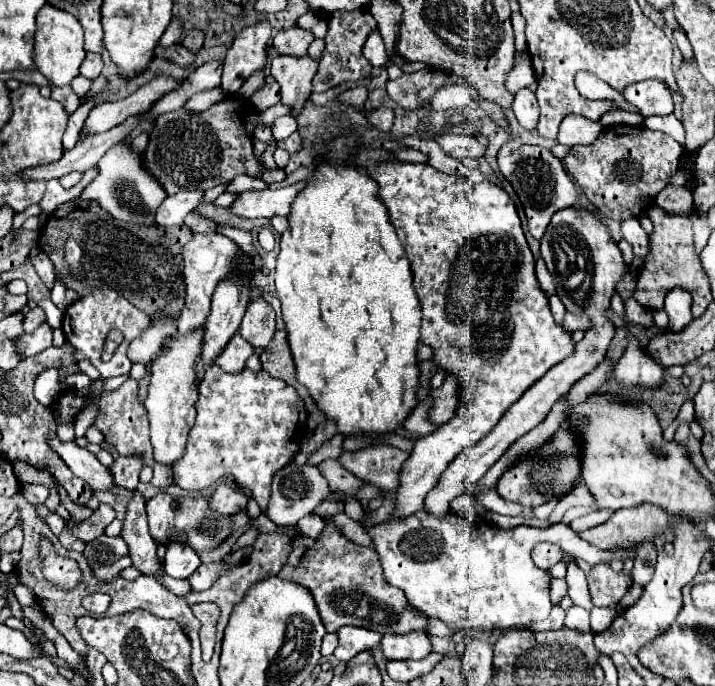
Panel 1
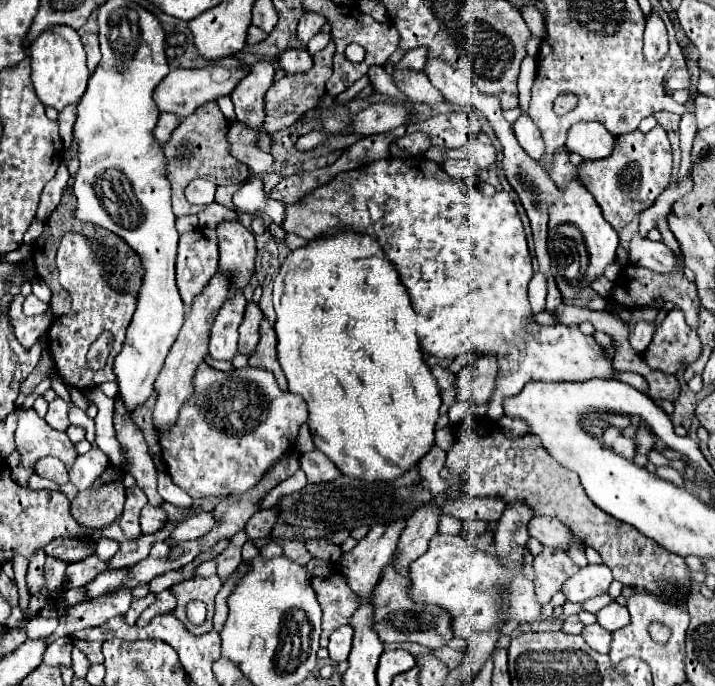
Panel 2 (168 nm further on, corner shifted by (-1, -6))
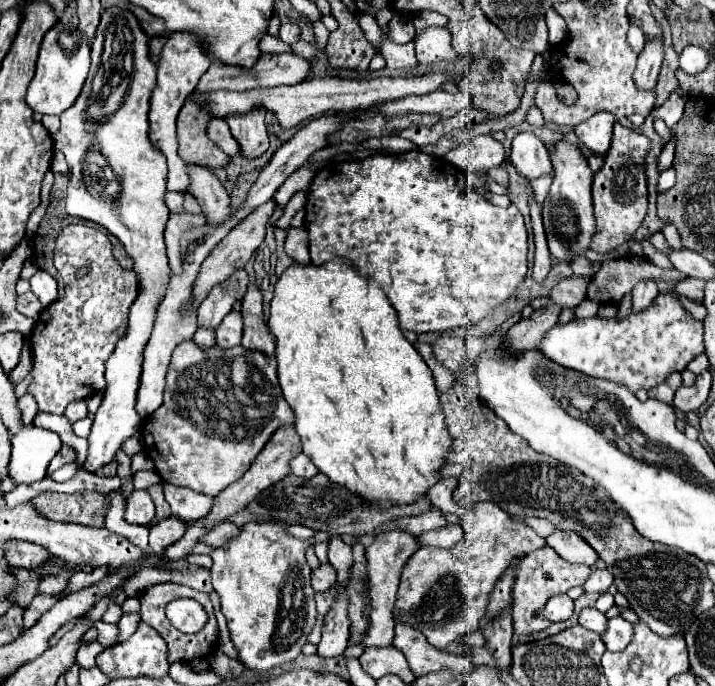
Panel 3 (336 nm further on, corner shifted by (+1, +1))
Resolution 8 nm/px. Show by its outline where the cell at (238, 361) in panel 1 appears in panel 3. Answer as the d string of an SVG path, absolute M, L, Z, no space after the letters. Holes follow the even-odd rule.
M238 268L232 276L228 276L222 284L216 284L210 294L198 306L198 326L202 328L218 328L222 318L232 310L232 304L244 296L248 286L248 274L244 268Z

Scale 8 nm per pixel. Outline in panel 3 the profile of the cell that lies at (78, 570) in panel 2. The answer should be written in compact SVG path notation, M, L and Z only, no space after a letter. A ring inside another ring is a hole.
M64 570L62 576L56 574L56 576L48 576L48 578L44 578L44 580L38 584L38 594L48 594L48 596L56 596L56 594L60 594L60 592L66 588L68 578L70 578L70 572L68 572L68 570Z

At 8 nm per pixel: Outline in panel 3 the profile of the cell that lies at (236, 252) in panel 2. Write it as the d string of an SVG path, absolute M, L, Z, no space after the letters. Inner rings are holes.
M188 166L188 176L190 176L190 192L198 204L202 206L202 212L206 214L206 220L210 224L220 224L230 216L230 196L224 190L222 182L202 166Z

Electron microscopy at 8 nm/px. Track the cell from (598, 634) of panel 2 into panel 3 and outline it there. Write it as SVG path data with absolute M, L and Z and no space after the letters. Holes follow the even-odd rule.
M620 616L608 620L608 630L602 636L608 650L622 650L630 644L632 638L634 638L634 626Z

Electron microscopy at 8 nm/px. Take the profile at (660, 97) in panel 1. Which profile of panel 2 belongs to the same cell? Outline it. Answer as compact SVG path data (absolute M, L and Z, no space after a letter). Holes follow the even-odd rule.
M680 69L680 71L674 71L666 83L664 83L664 89L666 91L674 91L674 89L680 89L680 87L688 87L688 71L686 69Z

